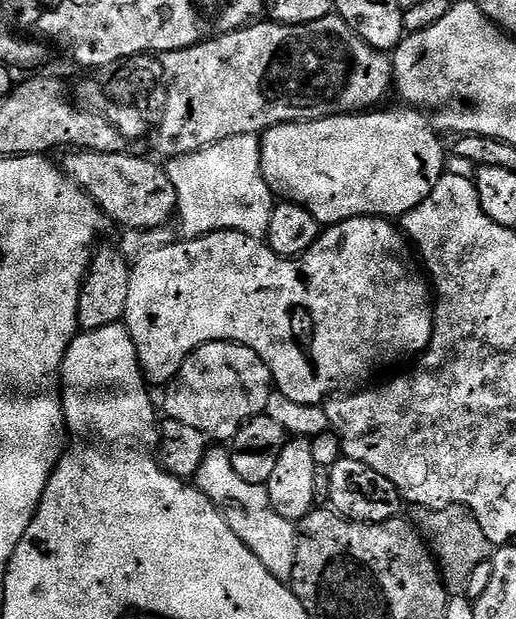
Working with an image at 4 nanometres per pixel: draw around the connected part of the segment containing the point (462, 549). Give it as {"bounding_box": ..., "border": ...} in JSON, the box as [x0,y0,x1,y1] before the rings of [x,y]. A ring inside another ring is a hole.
{"bounding_box":[407,504,495,596],"border":[[[459,504],[450,507],[418,507],[410,506],[407,511],[408,522],[421,535],[421,539],[429,546],[429,551],[437,563],[441,573],[441,580],[449,596],[463,595],[475,569],[479,565],[490,562],[495,545],[483,533],[479,521],[466,507]],[[409,511],[409,515],[408,515]]]}

